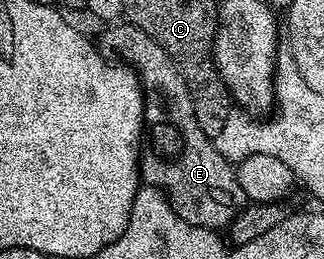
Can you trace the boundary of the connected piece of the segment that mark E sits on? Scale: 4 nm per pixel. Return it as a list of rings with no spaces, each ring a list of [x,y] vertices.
[[[113,23],[101,33],[101,38],[96,38],[95,44],[102,53],[106,55],[112,55],[113,52],[118,49],[121,52],[120,60],[124,64],[130,66],[134,73],[137,74],[140,83],[141,91],[145,98],[145,119],[143,122],[143,144],[139,149],[139,177],[144,184],[153,185],[155,188],[160,189],[164,193],[166,199],[169,200],[169,205],[179,215],[179,219],[183,219],[187,223],[192,225],[202,225],[204,229],[212,229],[214,231],[220,230],[222,227],[227,227],[230,222],[234,221],[241,213],[241,210],[245,208],[247,200],[244,195],[243,188],[239,187],[239,182],[236,179],[236,171],[234,166],[229,161],[230,158],[226,154],[218,151],[217,148],[209,139],[199,139],[199,130],[197,128],[197,120],[195,119],[195,107],[191,107],[191,95],[187,91],[187,83],[183,79],[183,75],[177,69],[177,64],[170,59],[167,55],[167,51],[163,51],[163,47],[159,47],[159,43],[155,43],[155,39],[151,39],[151,35],[147,35],[143,31],[139,31],[133,25],[128,23]]]

